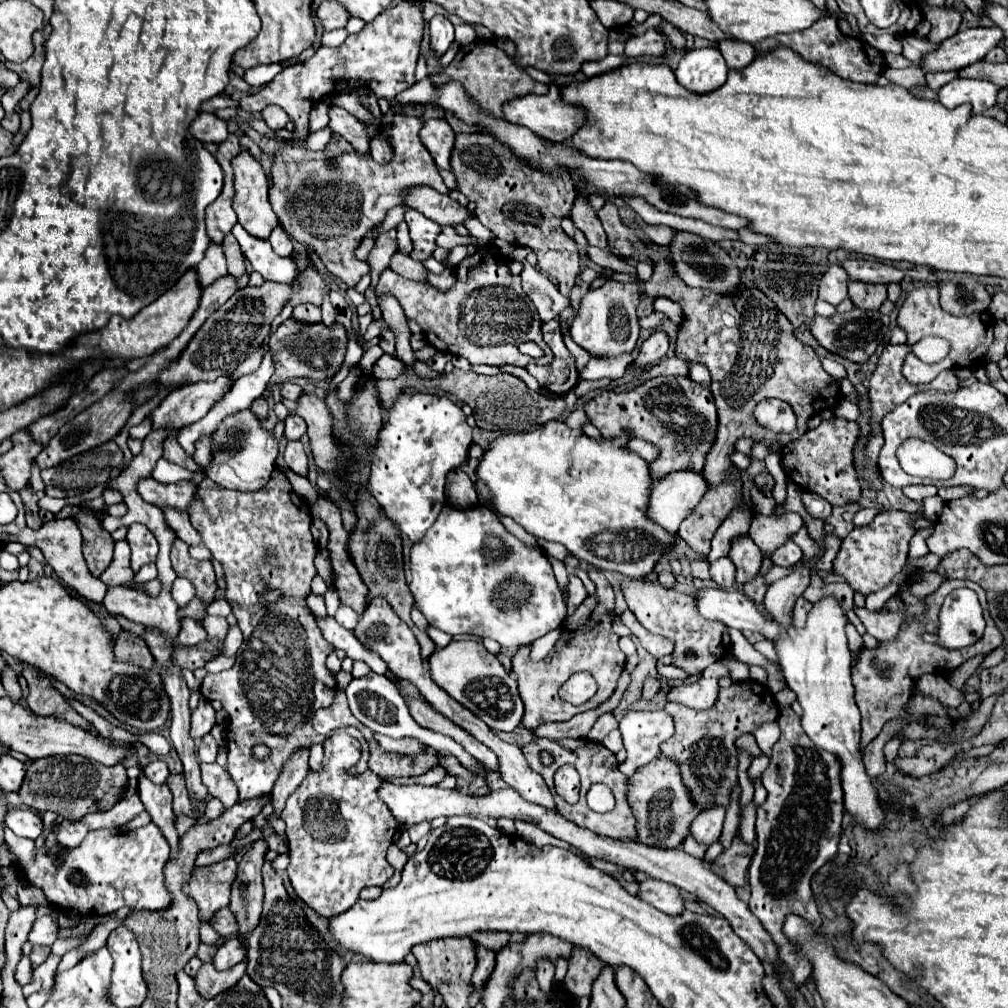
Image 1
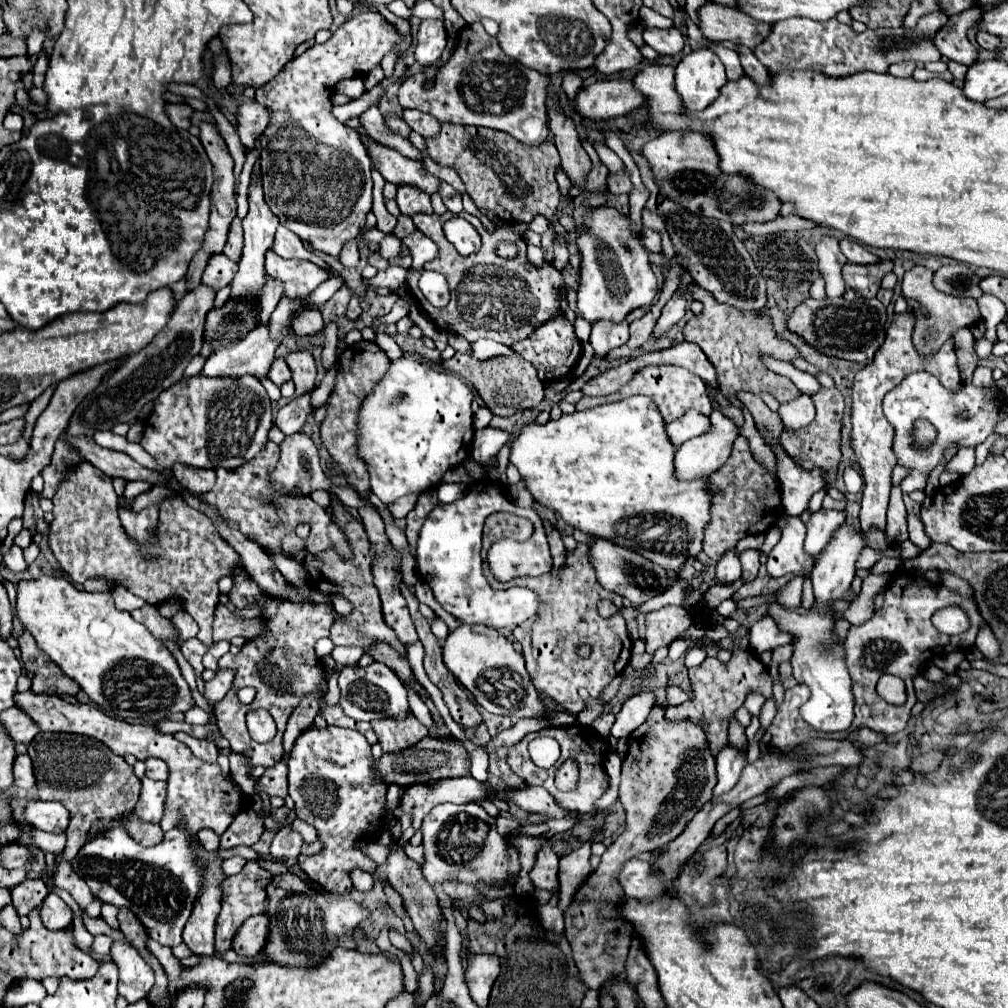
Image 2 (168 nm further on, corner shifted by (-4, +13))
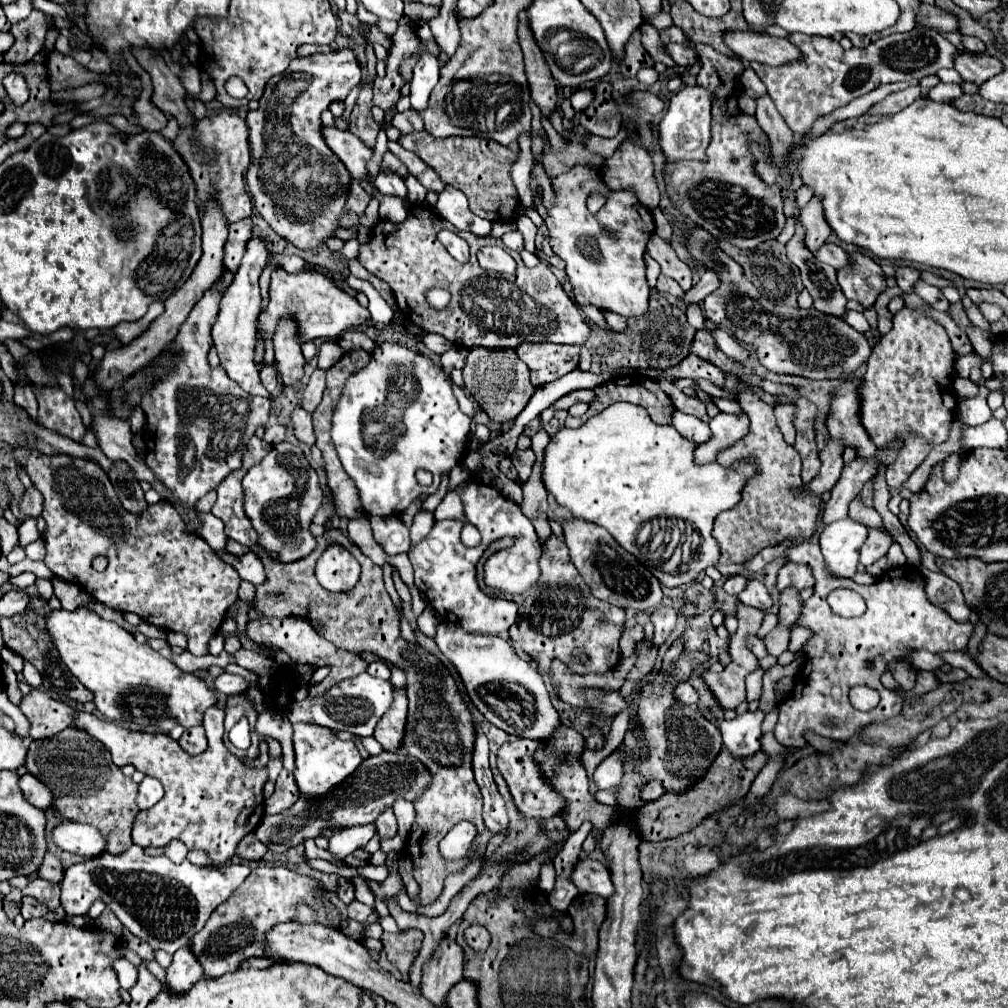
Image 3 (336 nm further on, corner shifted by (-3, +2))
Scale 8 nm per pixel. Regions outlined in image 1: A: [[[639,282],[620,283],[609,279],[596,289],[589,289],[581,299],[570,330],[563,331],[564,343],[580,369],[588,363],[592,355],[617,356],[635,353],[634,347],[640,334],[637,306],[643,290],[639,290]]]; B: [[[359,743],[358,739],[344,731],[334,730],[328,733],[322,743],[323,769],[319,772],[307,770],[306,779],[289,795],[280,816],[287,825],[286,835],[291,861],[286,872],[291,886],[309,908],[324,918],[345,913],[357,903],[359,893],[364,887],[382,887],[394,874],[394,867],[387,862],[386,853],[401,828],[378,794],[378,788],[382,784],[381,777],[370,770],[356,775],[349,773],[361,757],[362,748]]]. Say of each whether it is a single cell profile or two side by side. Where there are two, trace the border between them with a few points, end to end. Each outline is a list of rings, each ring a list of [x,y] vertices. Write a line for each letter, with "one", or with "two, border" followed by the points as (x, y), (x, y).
A: two, border (569, 331), (570, 336), (591, 355)
B: one

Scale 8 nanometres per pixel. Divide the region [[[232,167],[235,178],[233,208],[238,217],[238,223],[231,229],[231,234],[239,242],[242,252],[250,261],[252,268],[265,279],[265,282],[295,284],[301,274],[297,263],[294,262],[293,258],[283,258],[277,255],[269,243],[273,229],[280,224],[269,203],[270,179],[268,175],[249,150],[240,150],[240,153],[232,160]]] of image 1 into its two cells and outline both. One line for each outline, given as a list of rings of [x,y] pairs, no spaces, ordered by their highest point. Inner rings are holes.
[[[240,150],[232,160],[234,172],[235,195],[233,197],[233,208],[241,224],[247,233],[257,239],[269,240],[275,227],[280,226],[277,216],[269,203],[268,191],[270,179],[265,173],[263,166],[253,157],[249,150]]]
[[[238,223],[231,229],[231,234],[239,242],[246,259],[250,261],[252,268],[260,274],[265,282],[295,284],[301,271],[293,258],[283,258],[271,248],[269,240],[257,239],[245,231]]]

